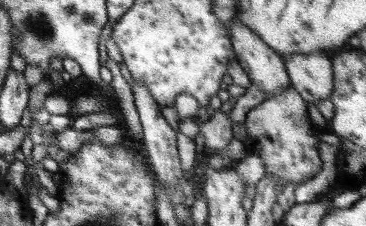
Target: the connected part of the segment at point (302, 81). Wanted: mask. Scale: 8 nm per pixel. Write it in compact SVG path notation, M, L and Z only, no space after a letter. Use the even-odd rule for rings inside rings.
M320 52L296 53L295 55L290 56L290 58L285 59L284 65L292 88L302 96L302 99L306 103L316 104L320 103L321 99L329 99L330 91L331 89L334 89L334 77L330 56Z

